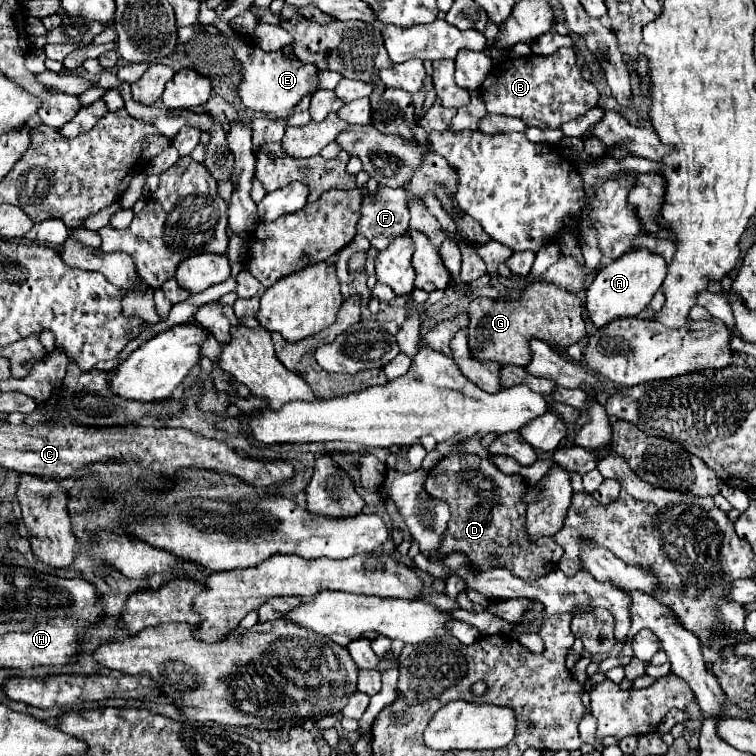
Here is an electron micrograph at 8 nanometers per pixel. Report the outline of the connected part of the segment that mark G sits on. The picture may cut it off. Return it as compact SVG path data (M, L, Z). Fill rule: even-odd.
M535 281L521 291L517 301L493 301L489 297L475 297L469 303L467 335L471 355L475 359L525 367L525 363L531 359L527 349L531 337L543 339L545 343L557 343L559 347L569 347L587 335L583 301L551 281Z

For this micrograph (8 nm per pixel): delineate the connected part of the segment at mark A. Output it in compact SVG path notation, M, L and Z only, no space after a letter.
M635 249L633 253L623 255L601 267L601 271L587 289L587 301L585 301L587 319L593 325L593 329L601 329L603 325L615 319L637 317L639 313L643 313L653 295L659 291L665 275L667 275L665 259L649 249Z

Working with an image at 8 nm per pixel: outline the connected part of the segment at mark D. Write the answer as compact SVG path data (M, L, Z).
M447 455L443 457L431 471L429 477L425 481L425 491L439 499L445 501L449 505L451 511L451 519L447 525L447 531L441 539L441 547L439 547L439 555L441 559L451 555L451 553L463 553L469 559L469 565L475 571L489 571L495 567L503 567L507 571L511 571L515 577L521 579L541 579L543 575L547 575L549 571L553 571L563 555L563 547L555 543L555 539L543 539L543 545L535 545L535 541L531 541L531 537L527 535L525 529L525 501L521 499L525 495L525 479L521 475L505 475L501 473L489 459L477 457L477 455Z

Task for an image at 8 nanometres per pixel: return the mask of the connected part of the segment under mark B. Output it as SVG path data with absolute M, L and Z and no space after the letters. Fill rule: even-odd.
M561 47L551 55L529 55L497 63L481 89L489 113L519 117L527 127L539 129L559 129L563 123L579 119L597 107L599 101L597 87L581 77L577 55L571 47Z

